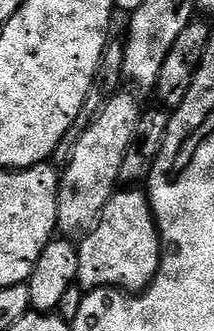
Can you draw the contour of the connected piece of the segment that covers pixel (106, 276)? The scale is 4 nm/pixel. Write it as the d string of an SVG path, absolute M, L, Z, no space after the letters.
M134 186L115 191L108 206L104 206L94 229L81 237L77 245L76 284L79 289L117 288L119 292L127 294L141 294L156 278L164 245L162 237L158 235L154 212L150 209L149 195L145 191L138 191L142 190Z

